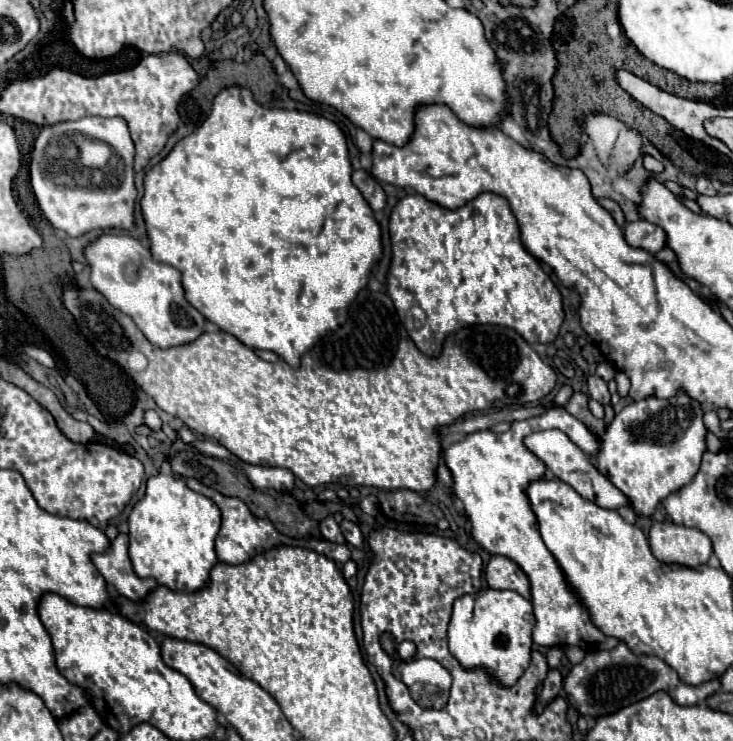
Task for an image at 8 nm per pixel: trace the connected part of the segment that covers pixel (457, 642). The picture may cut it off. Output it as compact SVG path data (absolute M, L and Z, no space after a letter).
M485 589L463 595L453 603L449 621L449 649L463 667L487 667L489 673L513 685L531 661L531 629L535 625L533 605L515 591Z

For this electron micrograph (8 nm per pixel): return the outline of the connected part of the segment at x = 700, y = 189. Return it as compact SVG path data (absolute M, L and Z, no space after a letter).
M699 175L699 177L697 177L695 189L697 189L697 193L701 193L701 195L715 195L715 193L717 193L715 187L713 187L713 183L711 183L709 177L705 177L705 175Z

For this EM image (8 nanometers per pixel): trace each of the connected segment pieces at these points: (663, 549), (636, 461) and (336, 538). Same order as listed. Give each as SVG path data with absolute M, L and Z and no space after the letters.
M671 521L653 523L649 531L649 545L661 563L677 563L683 567L703 565L713 553L711 539L705 533L673 525Z
M685 393L675 399L649 397L635 401L617 413L599 437L595 467L629 499L629 507L637 515L651 517L669 493L689 483L697 473L701 455L707 449L705 431L701 405Z
M331 515L325 517L325 519L321 521L319 529L321 529L321 535L323 535L327 541L333 541L333 543L345 543L345 537L341 535L341 529L339 529L339 525L335 523L335 519L333 519Z

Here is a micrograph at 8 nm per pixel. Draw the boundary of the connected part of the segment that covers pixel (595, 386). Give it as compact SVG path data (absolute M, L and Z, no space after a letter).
M589 375L587 377L587 387L589 387L589 397L599 401L601 405L609 403L611 397L609 397L609 391L607 391L607 383L599 375Z

